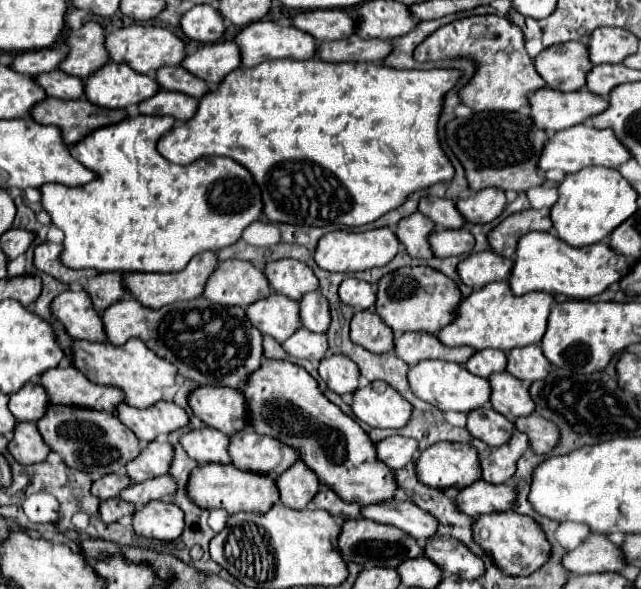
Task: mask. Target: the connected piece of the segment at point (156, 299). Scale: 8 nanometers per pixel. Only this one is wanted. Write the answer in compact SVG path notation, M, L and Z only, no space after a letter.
M206 251L206 253L198 253L186 265L186 269L182 269L178 273L128 273L124 277L124 285L130 291L130 295L134 299L138 299L142 305L152 307L152 309L160 309L160 307L176 303L176 301L190 301L190 299L200 297L204 293L208 277L214 273L216 267L218 267L216 253L214 251Z

